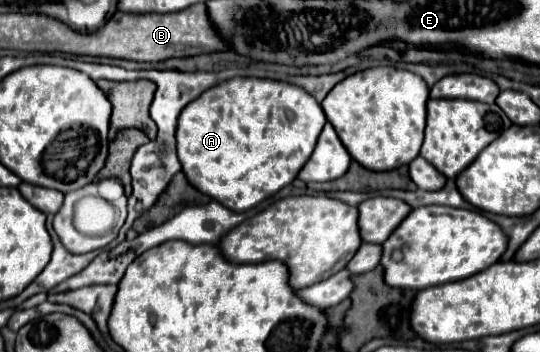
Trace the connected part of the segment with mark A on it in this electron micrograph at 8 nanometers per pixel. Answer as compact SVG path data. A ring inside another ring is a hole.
M235 77L211 87L181 111L177 155L193 187L231 211L243 213L297 177L311 157L325 121L321 105L301 87Z

